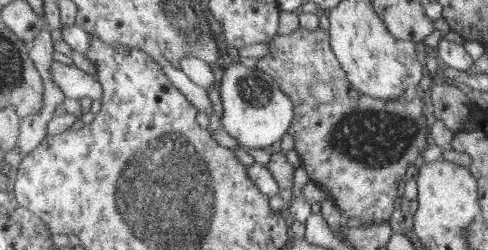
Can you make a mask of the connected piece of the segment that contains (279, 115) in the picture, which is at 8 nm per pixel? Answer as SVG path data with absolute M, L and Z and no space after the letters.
M231 64L222 78L224 114L221 127L245 149L275 149L295 121L295 104L280 86L280 80L261 69Z

